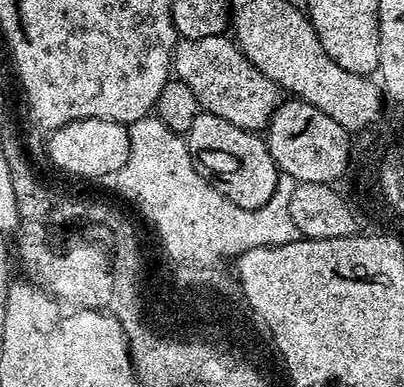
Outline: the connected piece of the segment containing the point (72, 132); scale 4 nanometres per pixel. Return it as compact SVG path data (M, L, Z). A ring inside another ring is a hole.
M83 119L82 121L70 121L62 125L58 130L47 136L48 155L52 163L60 171L68 175L81 175L84 179L100 179L103 175L115 176L116 172L126 165L126 157L130 157L130 137L128 127L114 121L102 121L101 119Z

